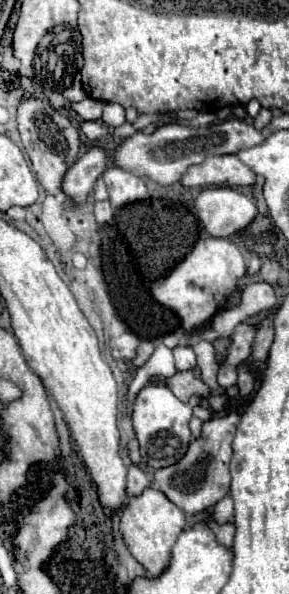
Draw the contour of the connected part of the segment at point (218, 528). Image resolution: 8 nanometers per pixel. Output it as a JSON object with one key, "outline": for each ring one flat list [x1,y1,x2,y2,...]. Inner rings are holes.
{"outline":[[211,514,205,516,207,524,211,524,211,528,215,528,215,536,219,536,219,544,227,544,227,548,233,548,233,538,235,538,235,524,227,522,227,524,217,524]]}

